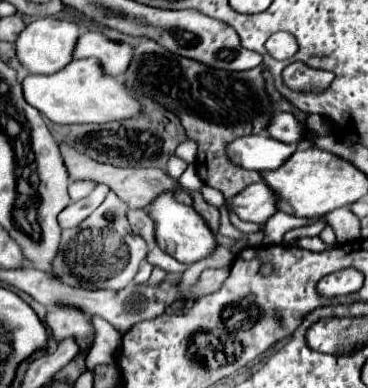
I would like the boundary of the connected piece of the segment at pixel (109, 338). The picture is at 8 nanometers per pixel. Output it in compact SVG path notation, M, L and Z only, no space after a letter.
M93 317L93 327L95 327L95 339L93 339L93 347L87 355L89 371L93 371L99 363L115 363L117 351L121 347L121 335L105 319Z

